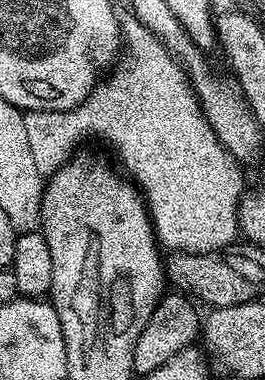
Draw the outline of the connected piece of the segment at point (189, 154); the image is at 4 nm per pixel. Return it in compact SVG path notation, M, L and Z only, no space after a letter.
M135 19L121 20L121 35L123 59L112 69L113 76L106 75L78 108L70 112L25 113L23 127L27 129L35 167L43 178L51 177L78 151L77 144L98 136L113 147L114 154L121 159L120 167L143 193L153 230L170 253L217 252L228 248L239 236L237 204L247 188L241 177L242 165L219 142L215 130L211 130L181 61Z

